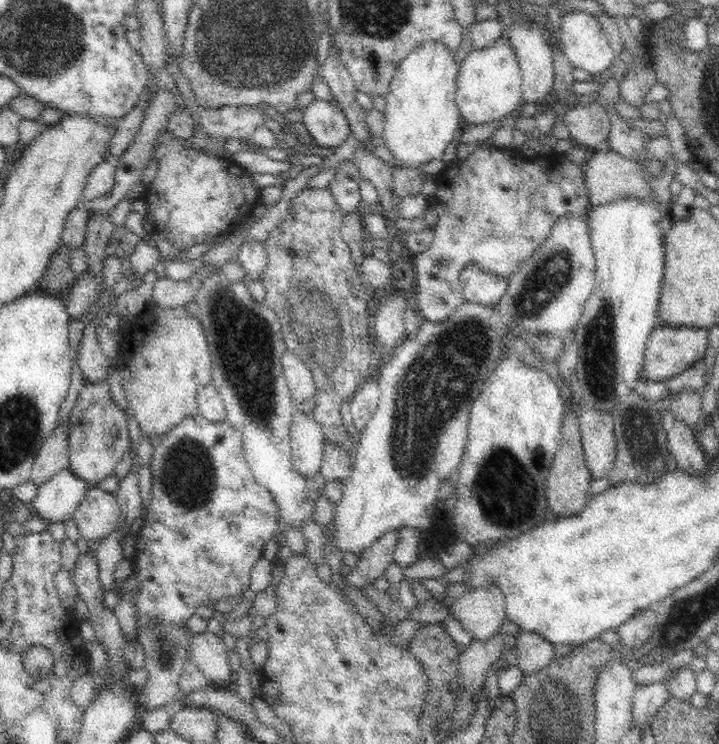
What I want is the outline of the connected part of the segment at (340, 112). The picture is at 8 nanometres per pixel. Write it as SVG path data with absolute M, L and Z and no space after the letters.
M316 98L304 109L303 123L323 147L341 146L351 133L348 117L342 107Z

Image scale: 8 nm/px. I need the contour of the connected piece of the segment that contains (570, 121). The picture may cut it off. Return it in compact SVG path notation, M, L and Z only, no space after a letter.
M596 102L582 104L560 117L575 145L589 150L590 153L608 150L612 119L604 107Z

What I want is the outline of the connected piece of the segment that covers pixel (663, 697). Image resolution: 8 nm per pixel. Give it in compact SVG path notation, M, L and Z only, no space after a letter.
M678 668L665 672L664 676L647 686L635 688L633 707L634 726L644 727L657 713L670 701L673 700L673 693L669 683L673 682L678 674Z

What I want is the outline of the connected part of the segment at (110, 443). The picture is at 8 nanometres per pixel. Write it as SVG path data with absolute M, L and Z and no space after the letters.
M106 380L85 384L68 420L70 439L70 469L90 486L96 486L122 462L130 450L131 438L123 410L114 401Z

